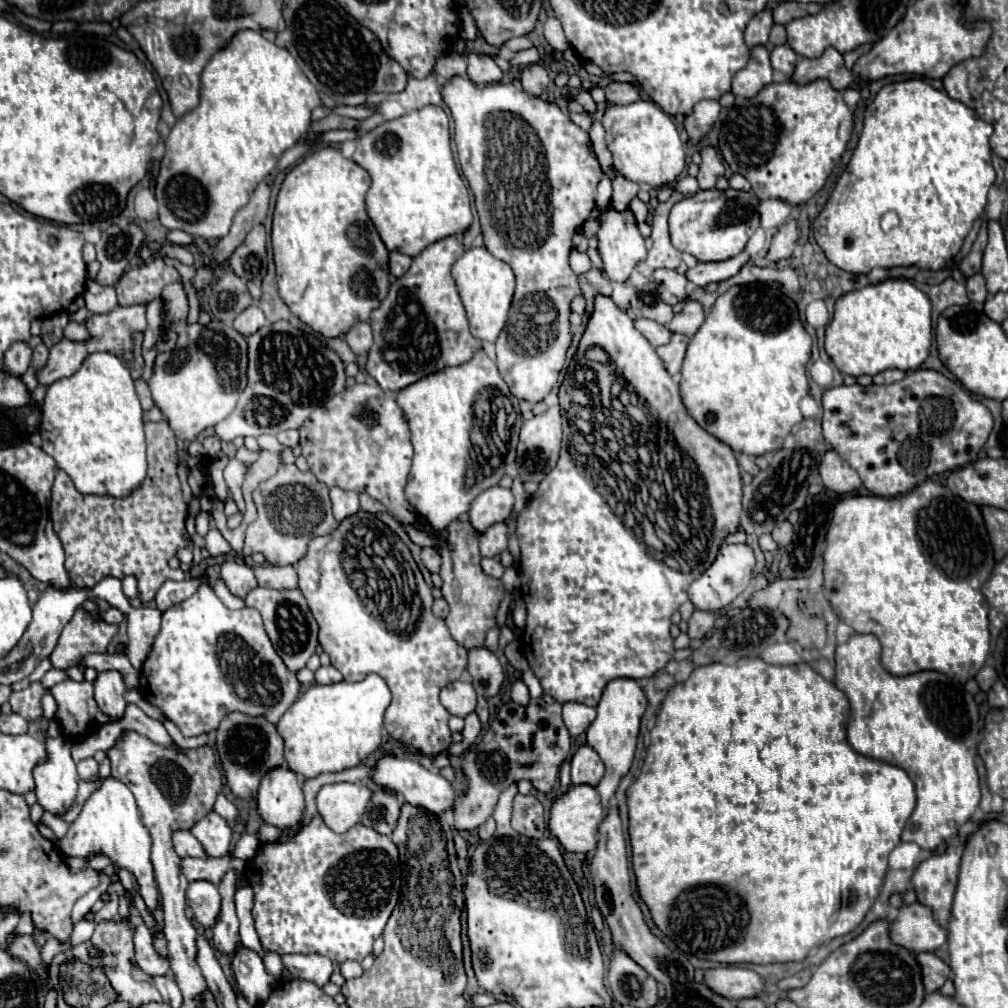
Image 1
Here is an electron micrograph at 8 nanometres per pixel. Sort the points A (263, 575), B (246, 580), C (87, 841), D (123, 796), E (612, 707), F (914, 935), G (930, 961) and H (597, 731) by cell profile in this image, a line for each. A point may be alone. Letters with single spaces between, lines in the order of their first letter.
A
B
C D
E H
F
G

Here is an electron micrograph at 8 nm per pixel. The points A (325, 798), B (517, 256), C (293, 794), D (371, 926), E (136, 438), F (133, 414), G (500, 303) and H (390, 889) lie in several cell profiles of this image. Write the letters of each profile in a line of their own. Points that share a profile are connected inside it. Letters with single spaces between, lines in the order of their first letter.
A
B
C
D H
E F
G

